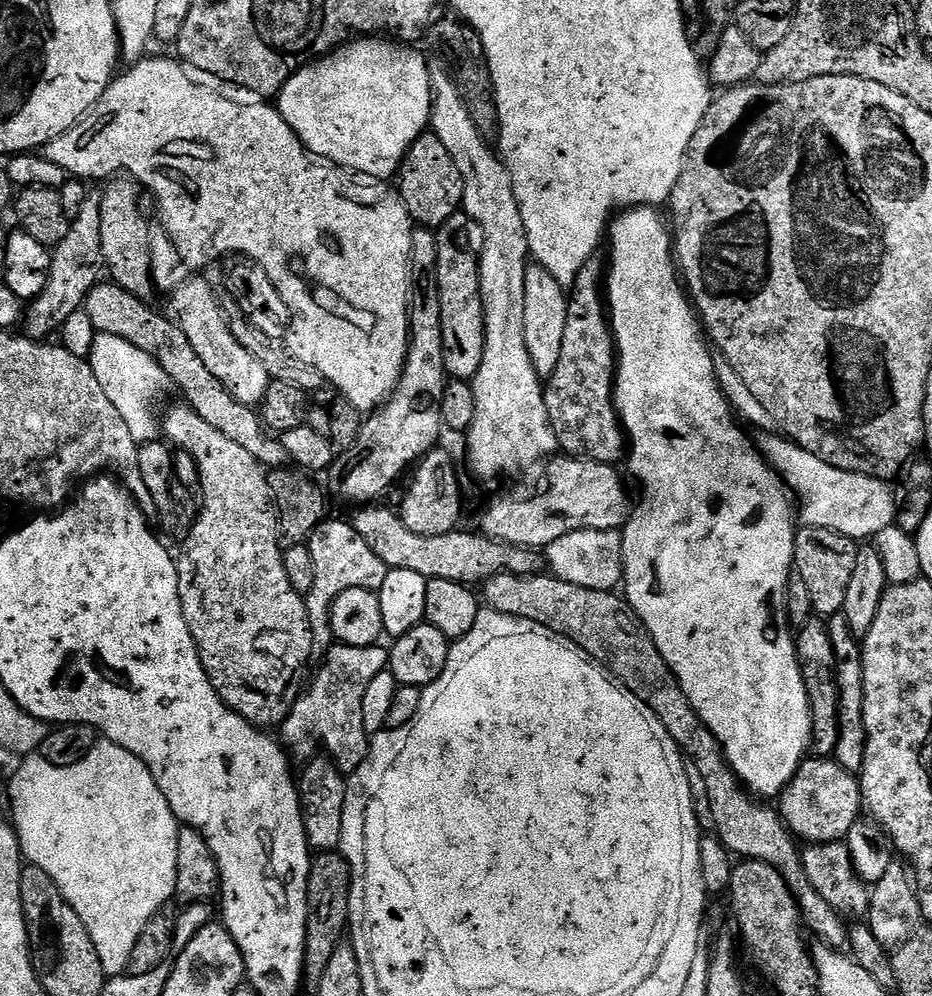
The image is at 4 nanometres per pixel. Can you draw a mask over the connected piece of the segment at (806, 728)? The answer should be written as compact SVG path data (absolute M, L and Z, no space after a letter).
M655 207L650 208L633 208L625 210L611 221L610 227L606 232L606 244L608 248L608 260L606 259L606 311L608 319L612 325L612 338L616 345L616 375L614 377L614 387L612 390L612 398L616 405L616 415L620 417L623 435L626 437L627 452L626 465L632 471L634 479L640 483L640 505L631 509L628 517L628 523L622 529L624 537L624 579L622 581L622 592L626 597L628 605L635 610L638 618L642 618L642 622L646 626L646 630L650 630L650 634L654 638L654 646L658 646L658 650L662 654L662 658L666 658L666 662L670 666L670 670L678 678L678 682L682 686L682 694L686 694L686 698L690 702L690 706L698 714L698 718L702 718L704 725L713 732L718 738L718 742L724 751L724 757L728 759L728 764L736 772L736 777L743 782L745 788L749 792L760 798L779 797L784 789L794 778L794 774L800 768L800 764L809 755L810 745L812 743L812 707L808 701L808 691L806 690L806 682L802 678L802 670L800 669L800 660L796 656L796 636L794 629L788 622L788 583L792 581L794 575L795 546L796 533L798 531L798 516L794 511L794 500L788 491L787 484L781 480L780 475L764 461L760 455L759 447L751 440L742 429L736 425L738 420L737 413L733 412L732 405L728 403L724 396L724 391L720 388L720 379L716 376L717 361L712 360L713 349L710 347L709 341L706 339L705 329L702 327L702 321L690 299L689 293L682 287L681 281L678 279L678 264L674 259L674 240L670 235L669 225L659 216Z

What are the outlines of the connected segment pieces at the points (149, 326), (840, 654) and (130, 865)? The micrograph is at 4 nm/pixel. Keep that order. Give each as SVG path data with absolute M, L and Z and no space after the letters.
M101 282L95 284L84 297L83 310L90 316L93 323L93 330L96 334L110 334L114 338L126 338L132 346L138 346L140 350L146 350L162 366L164 373L168 375L169 381L180 390L183 403L202 418L202 422L210 422L214 430L219 430L226 434L226 438L231 438L242 446L242 450L254 454L254 458L265 469L277 469L285 467L289 463L288 451L283 439L269 434L260 419L255 407L238 402L210 374L210 369L198 358L194 346L190 346L190 338L176 323L175 319L163 316L160 312L155 312L151 308L151 303L145 299L140 299L134 293L128 293L113 282Z
M839 612L827 617L830 640L834 642L834 658L836 659L836 681L838 682L838 746L834 753L837 764L848 772L859 773L864 767L866 758L866 718L864 703L866 690L862 678L862 644L850 630L850 622L846 622L846 614Z
M100 738L90 750L90 754L86 754L86 758L82 758L74 766L55 768L50 762L46 762L46 758L38 754L23 757L21 765L18 766L18 772L7 781L6 800L7 803L12 803L10 823L16 830L21 857L27 863L38 866L38 870L46 870L46 874L54 878L58 890L62 890L68 905L78 914L78 918L82 918L94 942L94 950L98 950L98 958L102 962L105 977L125 975L130 962L130 950L134 950L134 942L138 942L138 934L142 934L146 922L150 922L150 918L154 918L163 909L160 907L176 895L178 834L182 825L170 810L170 802L166 802L162 790L158 790L158 782L154 782L150 770L138 758L134 758L130 750L122 750L122 746L118 746L112 740Z

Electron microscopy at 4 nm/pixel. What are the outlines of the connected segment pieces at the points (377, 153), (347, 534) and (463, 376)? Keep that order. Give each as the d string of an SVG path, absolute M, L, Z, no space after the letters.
M368 34L363 38L349 39L341 44L340 47L332 49L328 55L313 59L305 64L303 68L299 68L286 81L278 97L278 107L282 118L286 118L286 122L292 127L296 137L300 139L304 147L313 156L326 158L331 164L338 164L341 168L351 170L364 178L387 181L389 178L395 177L400 170L400 161L404 159L405 154L410 150L410 146L418 137L425 135L429 131L432 118L432 68L430 64L424 61L423 54L415 52L412 48L415 47L409 46L404 42L397 42L391 38L381 38L376 34Z
M325 519L314 531L307 541L310 554L314 557L314 586L304 596L304 605L310 618L312 631L312 651L323 654L332 647L334 637L330 627L330 613L338 594L346 594L346 590L355 588L371 588L378 590L382 582L386 582L389 568L370 550L366 538L358 534L355 523L344 520Z
M457 214L439 229L438 239L438 295L442 298L442 350L444 371L452 380L470 382L482 366L484 349L484 311L482 310L482 282L480 262L475 251L463 252L452 241L452 232L469 227L467 215Z

